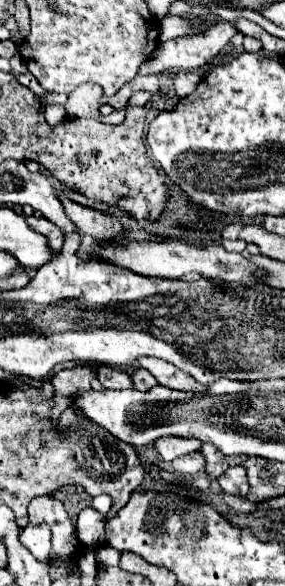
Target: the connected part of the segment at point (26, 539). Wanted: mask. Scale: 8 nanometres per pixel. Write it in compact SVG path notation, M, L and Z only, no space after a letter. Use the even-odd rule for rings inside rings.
M28 524L22 534L20 534L20 542L42 562L48 562L46 556L50 554L50 528L42 526L32 526Z

